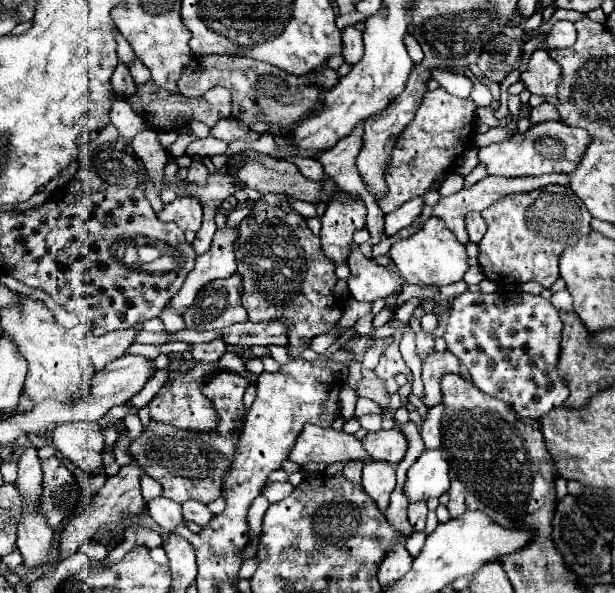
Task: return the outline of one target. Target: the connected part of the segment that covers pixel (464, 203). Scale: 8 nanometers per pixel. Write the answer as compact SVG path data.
M541 175L541 177L485 177L481 179L479 183L471 185L471 187L463 187L461 191L449 195L449 197L441 197L437 201L437 205L433 207L433 217L439 217L441 221L445 221L445 225L455 233L455 237L465 245L469 239L467 239L467 231L465 231L465 215L469 211L483 211L487 209L491 203L495 203L499 197L503 195L509 195L509 193L525 193L525 191L533 191L533 189L539 189L539 187L545 187L545 185L551 185L551 183L557 183L557 185L569 185L569 175Z

